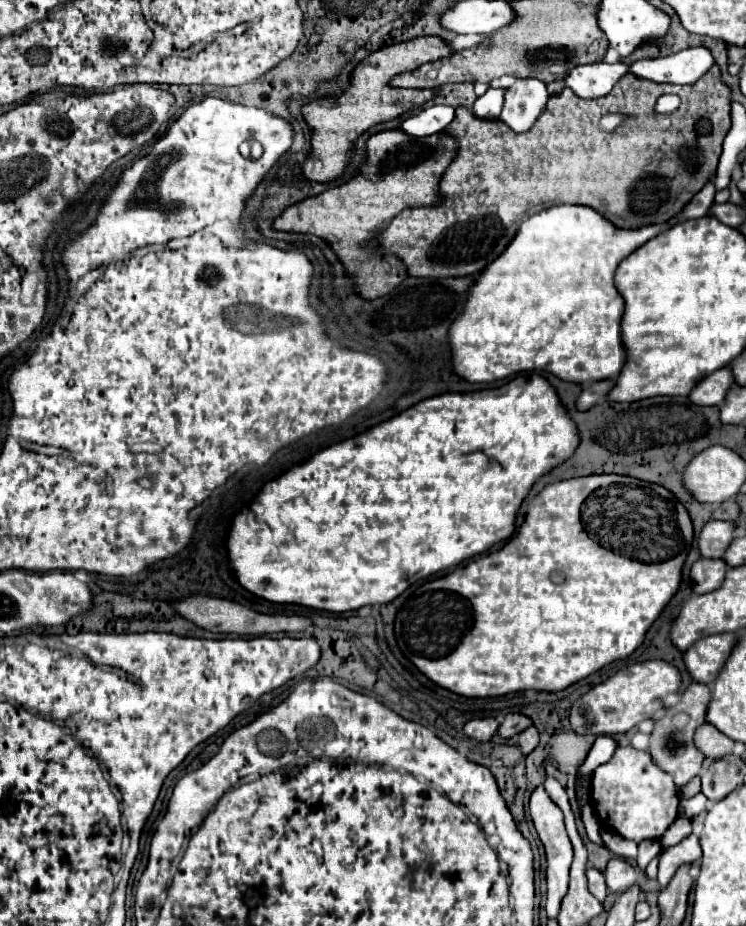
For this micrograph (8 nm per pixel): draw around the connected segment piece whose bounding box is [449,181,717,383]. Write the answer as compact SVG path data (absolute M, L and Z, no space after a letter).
M709 181L675 219L663 225L649 225L635 231L623 231L617 227L613 229L613 225L603 219L601 213L581 205L549 207L523 221L517 229L517 235L507 245L505 253L497 255L481 271L481 275L475 277L465 307L449 329L453 373L467 379L469 383L491 383L521 371L549 371L561 381L571 383L617 379L625 363L625 349L619 333L623 297L619 297L613 285L617 265L631 251L653 239L673 223L703 217L713 203L715 191L715 183Z

